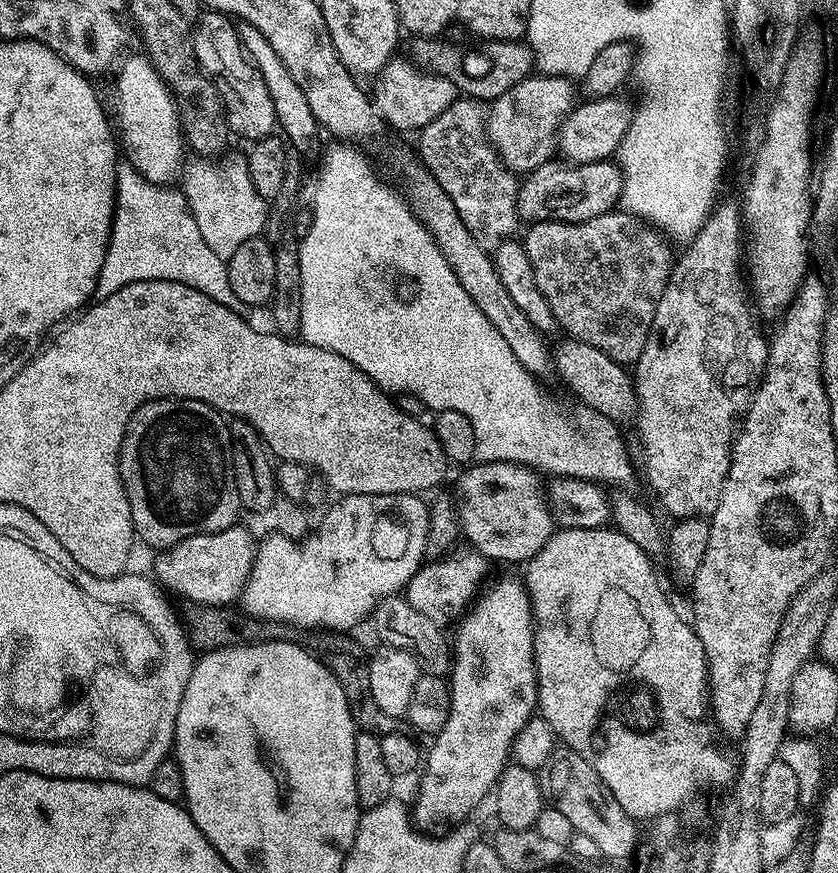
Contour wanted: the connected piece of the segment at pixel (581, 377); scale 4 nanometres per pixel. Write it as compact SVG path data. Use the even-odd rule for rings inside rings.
M565 339L565 344L555 345L554 368L562 379L568 383L568 388L581 400L585 408L592 408L598 414L604 414L619 426L626 426L638 416L636 402L636 386L634 376L625 365L614 362L602 350L594 350L594 346L586 346L586 342Z

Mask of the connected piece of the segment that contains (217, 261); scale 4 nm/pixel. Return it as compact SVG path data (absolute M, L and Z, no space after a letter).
M127 162L116 166L116 210L112 213L112 233L108 239L106 258L98 274L94 293L96 300L110 298L122 286L143 280L173 280L194 290L202 290L214 302L233 308L247 317L250 305L237 300L230 290L230 274L225 257L206 246L198 222L186 202L183 191L176 186L150 184Z

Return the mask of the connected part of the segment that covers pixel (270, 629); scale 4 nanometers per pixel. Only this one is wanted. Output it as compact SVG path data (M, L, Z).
M184 600L181 605L178 608L178 615L188 634L188 642L197 653L212 652L216 648L229 648L235 644L262 644L265 640L291 640L301 644L334 674L334 678L342 686L342 694L346 694L357 729L377 734L397 731L397 717L382 714L382 710L378 710L378 702L374 702L370 694L369 653L367 651L364 653L363 646L347 631L305 630L291 624L279 624L277 620L257 620L256 617L249 616L232 606L195 604L193 600Z

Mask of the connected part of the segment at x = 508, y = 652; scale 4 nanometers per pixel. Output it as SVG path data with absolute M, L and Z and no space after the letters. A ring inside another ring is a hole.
M519 579L516 580L500 580L493 588L485 587L484 596L483 592L477 595L474 603L455 625L456 640L454 636L450 648L450 718L446 718L446 726L442 726L442 730L431 741L432 749L429 752L427 749L426 763L422 768L424 777L416 792L416 805L411 805L410 808L413 825L421 833L433 838L463 825L467 821L464 819L487 796L489 799L504 769L510 764L516 736L538 708L534 654L536 630L532 599L528 596L527 587Z

